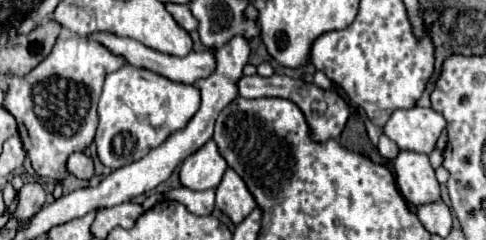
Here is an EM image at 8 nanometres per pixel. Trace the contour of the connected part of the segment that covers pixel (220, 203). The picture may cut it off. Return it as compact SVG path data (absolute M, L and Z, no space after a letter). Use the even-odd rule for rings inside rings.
M232 168L226 170L220 186L216 188L216 206L230 216L234 224L242 222L242 218L246 218L246 214L256 206L246 182Z

